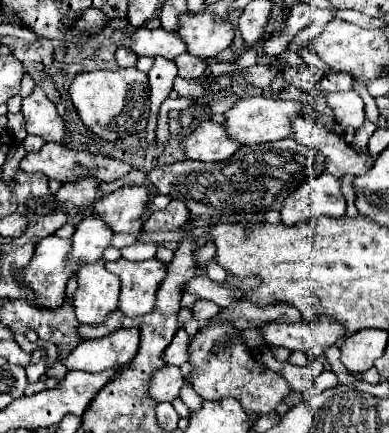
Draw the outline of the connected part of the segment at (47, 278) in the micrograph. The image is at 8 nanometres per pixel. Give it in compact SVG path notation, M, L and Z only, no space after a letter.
M54 234L42 238L36 244L34 258L26 270L22 270L20 280L34 290L38 306L58 308L64 304L66 282L78 270L78 262L68 260L70 250L72 242Z

